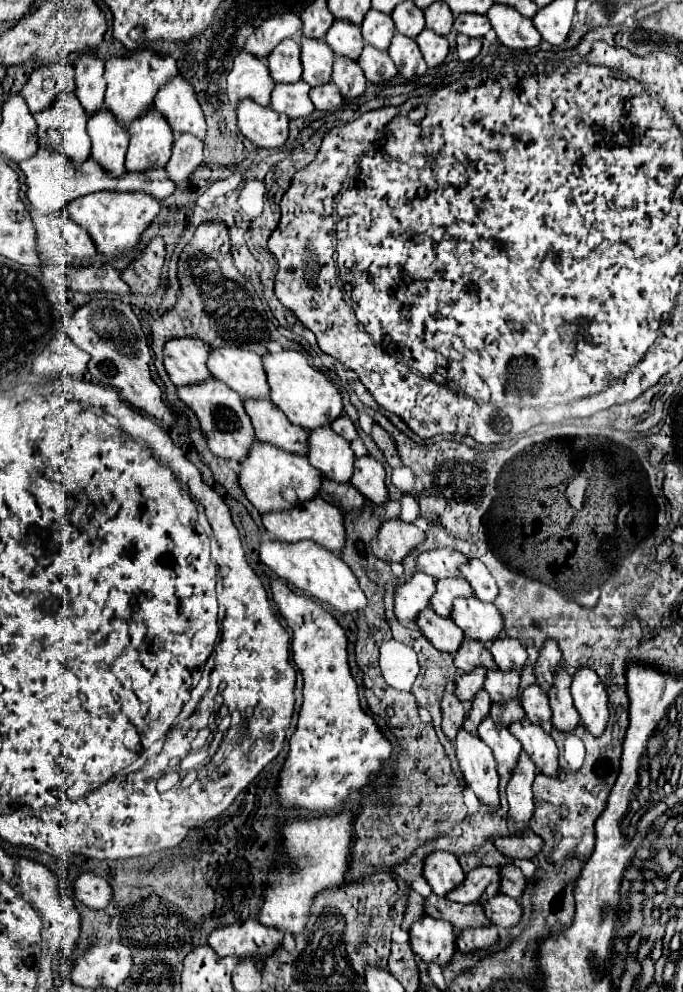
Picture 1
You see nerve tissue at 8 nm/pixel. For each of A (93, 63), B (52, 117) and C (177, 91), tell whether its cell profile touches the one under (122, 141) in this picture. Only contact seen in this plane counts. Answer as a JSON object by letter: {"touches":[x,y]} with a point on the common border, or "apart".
{"A":{"touches":[96,111]},"B":{"touches":[88,134]},"C":"apart"}

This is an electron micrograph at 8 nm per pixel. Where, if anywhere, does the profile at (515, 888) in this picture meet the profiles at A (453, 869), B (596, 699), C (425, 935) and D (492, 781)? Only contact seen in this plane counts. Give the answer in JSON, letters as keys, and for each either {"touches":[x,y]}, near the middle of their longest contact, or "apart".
{"A":"apart","B":"apart","C":"apart","D":"apart"}

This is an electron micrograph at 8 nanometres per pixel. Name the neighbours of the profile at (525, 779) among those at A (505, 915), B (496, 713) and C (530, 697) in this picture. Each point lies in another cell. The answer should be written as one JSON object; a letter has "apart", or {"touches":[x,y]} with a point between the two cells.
{"A":"apart","B":"apart","C":"apart"}

